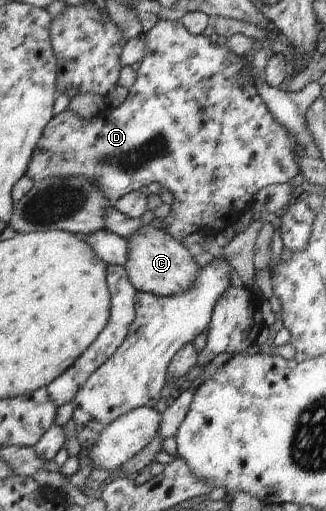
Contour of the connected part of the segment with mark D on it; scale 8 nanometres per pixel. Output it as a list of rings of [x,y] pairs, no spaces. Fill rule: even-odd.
[[[160,20],[155,27],[145,33],[145,56],[141,61],[141,67],[137,71],[137,80],[131,89],[127,99],[115,107],[115,109],[107,109],[101,111],[98,115],[90,119],[84,119],[72,113],[66,108],[59,115],[55,115],[49,124],[45,127],[33,154],[26,172],[26,175],[35,183],[46,178],[81,178],[92,182],[98,191],[111,203],[119,200],[121,197],[140,190],[141,187],[148,187],[151,183],[159,183],[161,188],[168,189],[174,198],[176,205],[171,206],[171,213],[164,219],[166,228],[163,231],[172,236],[177,241],[182,241],[192,234],[223,232],[227,228],[234,226],[240,215],[250,209],[253,197],[265,187],[272,184],[289,184],[290,181],[300,174],[300,166],[298,165],[298,155],[296,147],[300,147],[299,143],[294,139],[293,135],[284,127],[271,111],[265,106],[261,97],[257,94],[254,87],[254,79],[246,74],[244,68],[248,65],[243,58],[237,56],[230,51],[226,45],[219,46],[217,43],[211,43],[209,37],[205,35],[192,35],[180,22],[171,22],[168,20]]]

